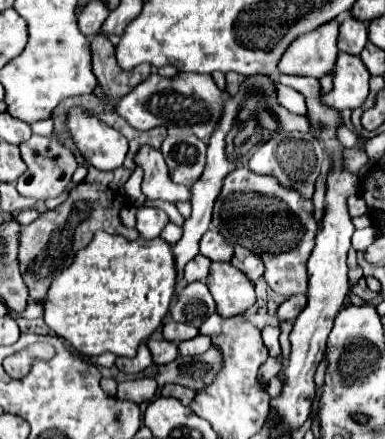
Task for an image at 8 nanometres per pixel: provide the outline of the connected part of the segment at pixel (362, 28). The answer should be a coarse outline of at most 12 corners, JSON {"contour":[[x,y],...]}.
{"contour":[[347,16],[339,24],[339,50],[361,54],[367,24]]}

